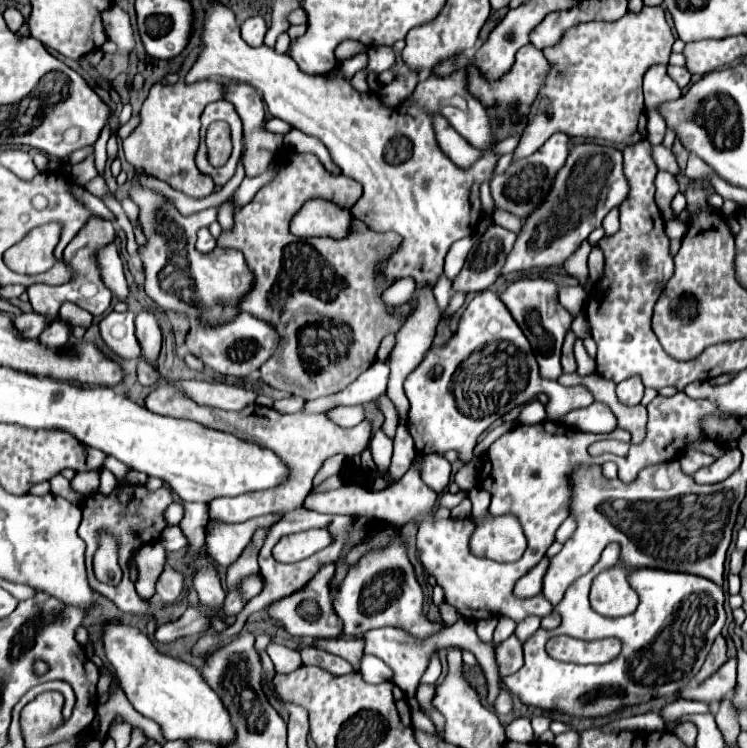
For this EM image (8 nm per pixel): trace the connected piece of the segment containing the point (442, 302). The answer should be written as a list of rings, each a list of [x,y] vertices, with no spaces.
[[[442,274],[434,289],[433,294],[437,300],[438,306],[441,310],[441,314],[445,311],[445,308],[447,308],[449,304],[449,300],[451,299],[451,296],[453,294],[452,291],[452,283],[451,281],[445,276],[445,274]]]

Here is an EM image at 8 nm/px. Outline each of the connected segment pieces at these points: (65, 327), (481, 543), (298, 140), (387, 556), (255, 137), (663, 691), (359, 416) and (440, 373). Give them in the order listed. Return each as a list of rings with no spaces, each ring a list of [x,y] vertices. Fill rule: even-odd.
[[[61,318],[53,320],[49,324],[49,328],[45,328],[45,332],[41,332],[41,336],[37,340],[41,340],[41,344],[45,344],[47,348],[61,348],[65,346],[67,338],[69,338],[69,324]]]
[[[471,490],[469,500],[473,502],[471,518],[475,520],[475,530],[469,540],[471,552],[475,556],[487,556],[497,562],[505,562],[505,534],[515,534],[515,528],[521,528],[515,522],[515,516],[491,516],[489,514],[489,498],[485,498],[483,490]]]
[[[293,128],[289,134],[285,134],[285,146],[287,148],[293,148],[297,152],[311,152],[311,154],[315,154],[321,160],[321,164],[325,166],[325,170],[329,170],[333,174],[339,172],[337,164],[329,156],[329,150],[317,138],[311,138],[311,136],[303,134],[301,130],[295,130]]]
[[[399,540],[391,542],[385,550],[363,556],[355,566],[351,566],[347,576],[339,584],[337,594],[333,596],[333,606],[345,622],[345,636],[349,638],[357,638],[371,628],[383,626],[399,626],[419,638],[425,638],[445,628],[443,624],[429,622],[425,618],[423,590],[407,558],[407,550]]]
[[[227,82],[227,84],[223,84],[223,88],[225,88],[225,98],[235,106],[239,118],[243,120],[243,136],[245,136],[243,166],[245,166],[245,172],[247,172],[248,177],[256,177],[267,170],[269,162],[271,162],[277,150],[283,147],[284,136],[267,132],[263,128],[265,108],[263,108],[263,100],[261,100],[259,92],[253,86],[249,86],[245,82]]]
[[[617,542],[605,546],[599,562],[575,584],[571,584],[559,608],[561,626],[555,630],[539,628],[525,644],[525,664],[511,676],[503,678],[503,684],[511,694],[517,694],[523,704],[539,706],[547,712],[559,710],[571,716],[607,716],[623,706],[639,704],[649,698],[673,696],[673,692],[687,686],[699,672],[713,640],[721,634],[725,624],[725,596],[723,588],[685,572],[665,572],[639,568],[633,572],[633,588],[639,592],[639,606],[633,614],[621,618],[605,618],[597,614],[589,604],[589,588],[597,574],[613,568],[621,562],[621,548]],[[567,634],[581,640],[619,636],[621,654],[601,666],[579,666],[553,660],[545,652],[545,642],[551,636]]]
[[[343,406],[337,410],[337,424],[351,428],[359,424],[365,418],[365,408],[363,406]]]
[[[489,290],[479,292],[469,302],[453,338],[443,348],[431,348],[423,358],[423,362],[407,376],[403,388],[411,404],[407,416],[407,430],[415,440],[415,450],[421,454],[455,450],[459,460],[465,464],[473,460],[473,448],[483,430],[487,430],[497,418],[501,418],[515,406],[527,404],[529,400],[537,398],[537,394],[541,392],[549,396],[549,402],[545,405],[548,420],[557,420],[571,410],[587,408],[593,404],[593,394],[585,386],[579,384],[579,386],[565,387],[555,380],[541,378],[535,354],[525,334],[521,332],[521,328],[505,308],[505,304],[501,304],[499,296]],[[477,352],[481,354],[481,366],[487,364],[487,370],[479,366],[481,372],[473,374],[477,376],[477,388],[467,390],[469,400],[459,402],[455,400],[451,388],[453,376],[461,366],[461,362],[465,362]],[[483,392],[497,392],[497,394],[483,394]]]

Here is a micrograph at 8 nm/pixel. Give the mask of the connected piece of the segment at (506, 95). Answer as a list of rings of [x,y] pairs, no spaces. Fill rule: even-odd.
[[[527,44],[527,46],[523,46],[523,48],[517,52],[517,60],[515,60],[511,72],[509,72],[505,78],[501,78],[497,84],[489,84],[487,80],[483,80],[481,74],[479,74],[479,70],[475,68],[475,62],[469,60],[465,54],[459,54],[455,60],[443,62],[441,66],[437,66],[437,68],[435,68],[435,74],[447,76],[447,74],[451,74],[451,72],[463,68],[465,62],[467,62],[467,66],[469,66],[467,70],[469,70],[469,86],[471,86],[471,92],[473,92],[485,106],[493,106],[493,104],[497,104],[497,106],[507,106],[507,104],[511,104],[513,100],[517,100],[523,112],[527,112],[527,108],[533,104],[533,100],[535,100],[535,96],[537,96],[537,90],[541,90],[541,86],[543,86],[541,82],[545,80],[547,70],[549,70],[549,62],[545,60],[543,52],[537,50],[537,48],[533,48],[531,44]]]

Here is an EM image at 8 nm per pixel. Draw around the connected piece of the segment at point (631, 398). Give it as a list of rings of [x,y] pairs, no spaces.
[[[632,376],[619,382],[617,384],[617,396],[619,396],[619,402],[621,404],[627,404],[627,406],[635,406],[641,402],[641,398],[644,396],[645,387],[639,376]]]

